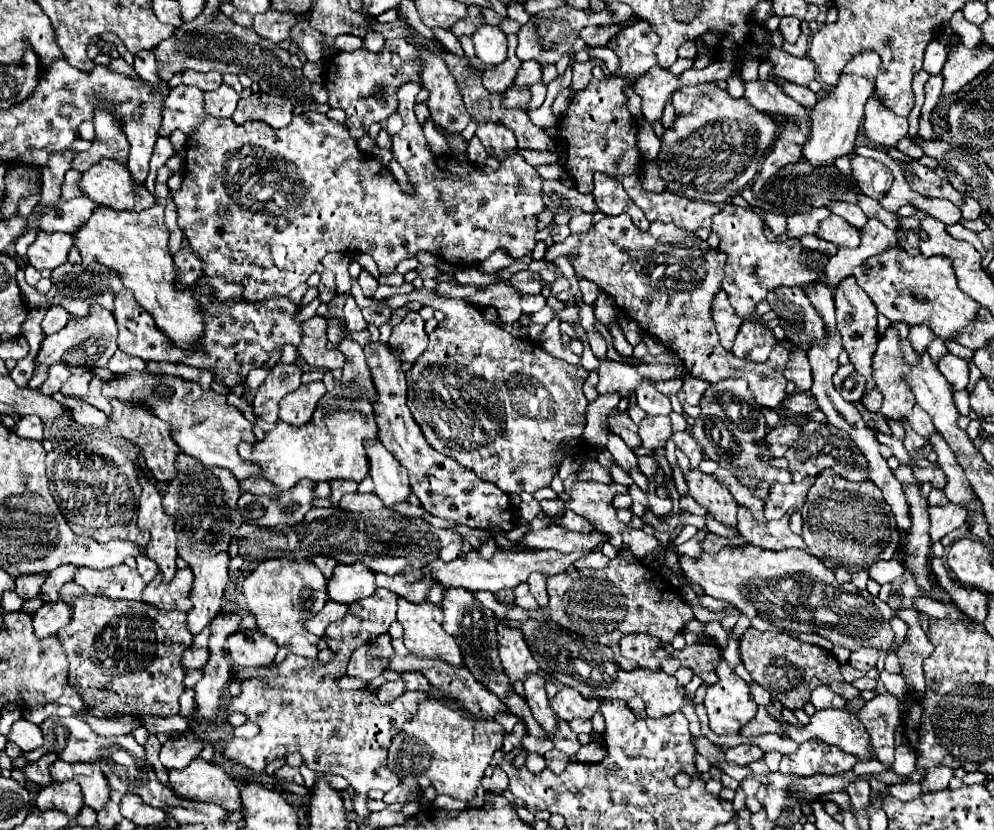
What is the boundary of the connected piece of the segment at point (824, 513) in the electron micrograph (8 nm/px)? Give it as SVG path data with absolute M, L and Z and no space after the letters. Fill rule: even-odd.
M824 469L810 487L800 511L804 519L802 539L808 545L808 553L830 569L842 567L854 575L880 559L892 559L896 555L900 533L896 533L896 521L892 521L888 503L872 481L852 483L844 477L836 477L834 469Z

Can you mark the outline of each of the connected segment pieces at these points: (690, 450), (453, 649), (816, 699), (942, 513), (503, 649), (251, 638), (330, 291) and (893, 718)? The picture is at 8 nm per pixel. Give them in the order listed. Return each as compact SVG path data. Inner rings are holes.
M690 431L674 433L674 435L672 435L672 439L674 439L676 447L678 447L678 449L682 449L682 451L690 457L690 465L692 465L692 467L698 467L698 465L700 465L700 461L704 459L704 453L702 453L700 445L694 441L692 433L690 433Z
M430 601L424 607L408 603L398 607L398 621L404 627L408 651L424 657L440 657L450 665L462 665L462 653L452 635L442 629L442 609Z
M822 685L822 687L816 687L816 689L812 691L810 703L812 703L816 709L828 709L828 707L844 709L844 703L846 703L846 699L838 697L836 693L832 693L828 685Z
M948 503L942 507L930 507L930 537L932 541L940 541L944 535L952 533L954 529L960 529L968 517L960 505Z
M498 623L496 633L498 633L500 661L504 665L506 675L510 677L510 683L524 681L526 673L538 671L538 665L532 657L532 651L528 649L524 635L518 629L508 627L504 623Z
M238 629L228 637L228 651L238 667L270 667L278 649L274 641L250 629Z
M324 271L322 279L318 283L318 291L320 291L320 299L322 303L328 303L334 295L336 295L336 285L334 285L334 273L332 271Z
M890 693L874 697L856 715L872 737L872 747L878 755L878 761L890 765L894 761L894 733L900 725L898 699Z

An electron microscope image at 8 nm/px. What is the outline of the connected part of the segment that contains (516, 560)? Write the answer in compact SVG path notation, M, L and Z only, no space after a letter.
M596 545L594 549L578 549L574 553L560 553L554 549L534 549L534 551L498 551L490 561L482 559L476 551L470 551L466 555L466 559L454 559L450 563L444 563L442 559L432 561L428 567L424 567L422 571L428 571L434 575L436 581L440 581L444 587L464 587L468 591L500 591L500 589L514 589L518 583L524 583L528 579L530 573L538 571L544 575L556 575L556 573L564 573L576 559L584 557L590 551L600 551L602 545Z

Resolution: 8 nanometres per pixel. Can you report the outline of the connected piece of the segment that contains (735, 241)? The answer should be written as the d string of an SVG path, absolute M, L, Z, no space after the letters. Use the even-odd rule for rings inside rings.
M728 203L714 217L712 231L718 233L720 245L718 249L726 253L726 277L722 281L722 289L726 291L730 305L736 309L736 315L742 321L750 321L754 317L756 305L766 299L766 295L782 285L808 285L820 277L824 267L818 261L812 261L812 249L806 249L800 239L786 241L768 241L764 235L762 221L756 213L746 209L736 209Z

